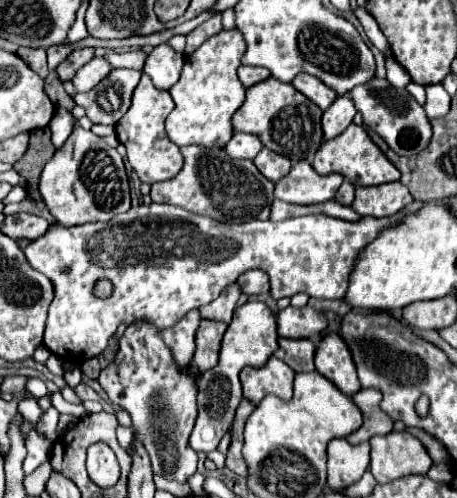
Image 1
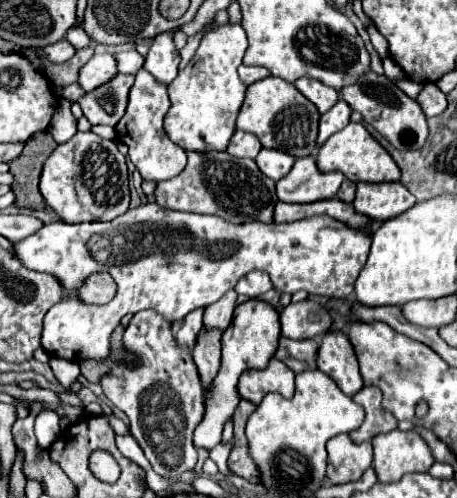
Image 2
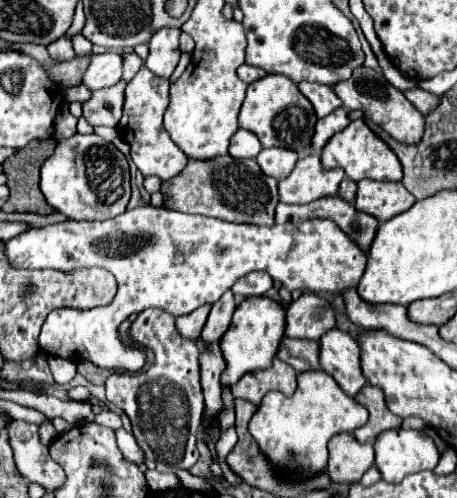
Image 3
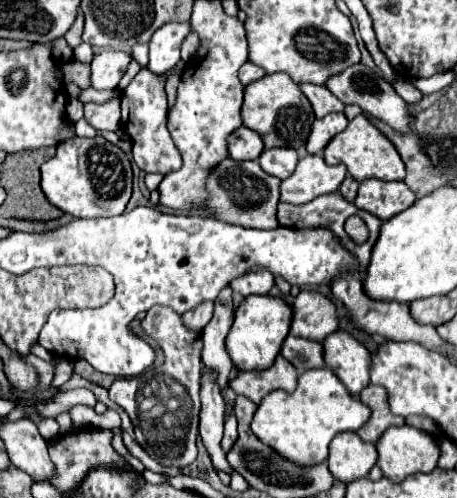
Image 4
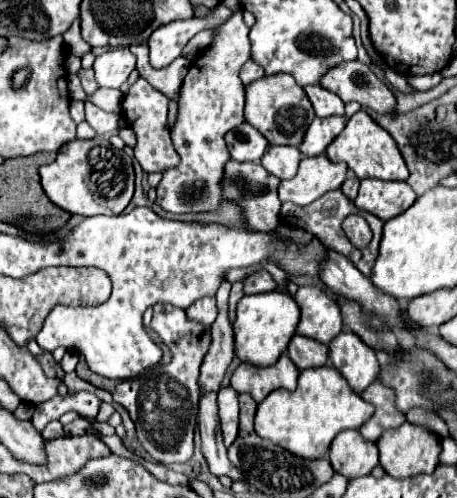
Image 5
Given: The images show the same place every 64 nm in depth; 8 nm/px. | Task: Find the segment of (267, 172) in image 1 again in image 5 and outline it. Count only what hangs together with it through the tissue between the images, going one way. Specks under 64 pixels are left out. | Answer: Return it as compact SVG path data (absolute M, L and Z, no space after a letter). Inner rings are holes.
M270 146L262 156L262 166L280 180L292 178L302 160L302 154L294 146Z

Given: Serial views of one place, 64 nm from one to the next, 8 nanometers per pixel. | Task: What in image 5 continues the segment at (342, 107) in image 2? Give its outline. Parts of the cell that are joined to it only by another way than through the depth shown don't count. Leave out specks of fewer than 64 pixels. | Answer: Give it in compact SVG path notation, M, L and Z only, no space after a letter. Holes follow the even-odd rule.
M344 116L314 118L314 122L308 126L308 132L304 134L304 142L300 146L300 152L304 156L322 154L328 148L328 144L344 130L344 126L346 126Z

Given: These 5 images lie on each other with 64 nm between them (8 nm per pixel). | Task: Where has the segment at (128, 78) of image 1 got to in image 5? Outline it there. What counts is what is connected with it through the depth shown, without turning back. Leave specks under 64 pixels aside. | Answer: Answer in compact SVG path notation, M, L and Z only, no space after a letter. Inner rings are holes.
M86 100L86 122L96 130L96 134L118 130L118 114L108 114L88 100Z

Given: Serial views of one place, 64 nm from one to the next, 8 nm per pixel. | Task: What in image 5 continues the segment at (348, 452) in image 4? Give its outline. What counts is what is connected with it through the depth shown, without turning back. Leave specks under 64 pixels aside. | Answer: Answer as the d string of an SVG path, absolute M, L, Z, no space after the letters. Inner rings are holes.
M344 430L330 444L332 468L346 478L366 476L378 464L378 448L364 440L358 430Z

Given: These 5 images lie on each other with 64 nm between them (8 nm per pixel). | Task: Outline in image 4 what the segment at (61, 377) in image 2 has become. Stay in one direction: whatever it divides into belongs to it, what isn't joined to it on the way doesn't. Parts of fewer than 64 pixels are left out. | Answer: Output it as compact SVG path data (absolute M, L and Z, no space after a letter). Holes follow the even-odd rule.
M56 360L56 374L54 374L54 380L52 380L52 388L60 388L74 372L74 364L68 362L68 360Z

